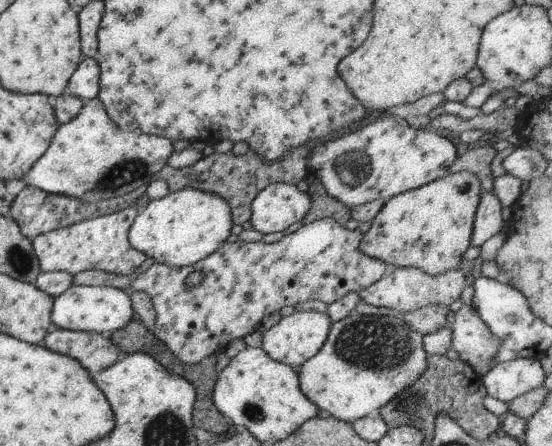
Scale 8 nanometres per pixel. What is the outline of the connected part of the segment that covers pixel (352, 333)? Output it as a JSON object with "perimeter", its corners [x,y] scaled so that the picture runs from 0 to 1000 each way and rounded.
{"perimeter":[[[639,697],[598,729],[592,760],[580,785],[543,818],[538,830],[543,874],[583,928],[636,951],[687,922],[690,910],[708,901],[721,881],[757,852],[772,825],[777,796],[764,771],[766,753],[723,706],[685,709]]]}

